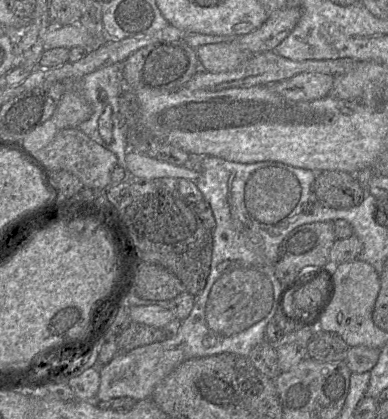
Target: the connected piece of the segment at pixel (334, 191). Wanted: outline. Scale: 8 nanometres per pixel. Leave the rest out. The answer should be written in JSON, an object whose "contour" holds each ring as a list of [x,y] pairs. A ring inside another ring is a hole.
{"contour":[[[337,170],[317,172],[312,193],[317,201],[336,209],[357,206],[364,198],[363,188],[356,175]]]}

